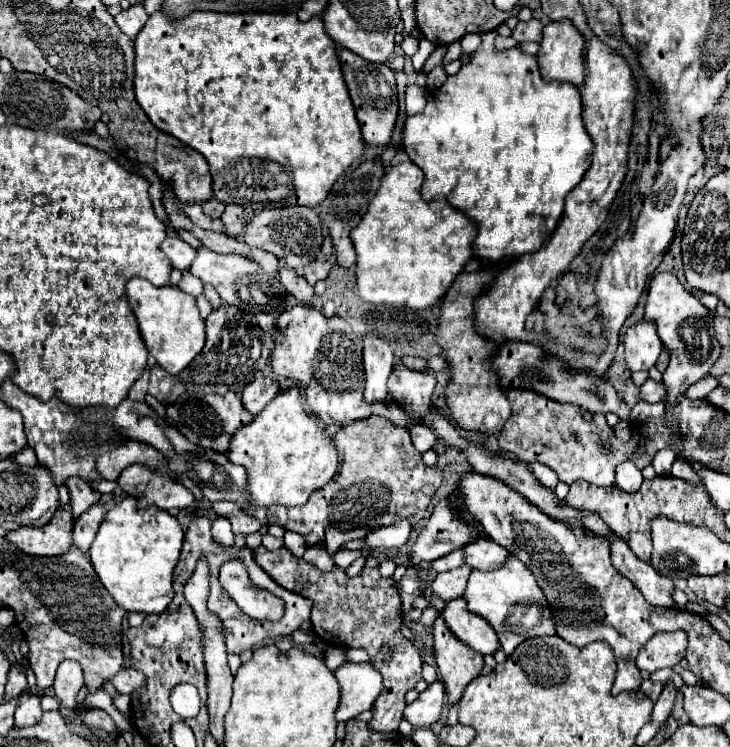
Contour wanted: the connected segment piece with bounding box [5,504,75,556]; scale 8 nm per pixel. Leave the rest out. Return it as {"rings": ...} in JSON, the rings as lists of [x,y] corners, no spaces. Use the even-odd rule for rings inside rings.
{"rings":[[[65,504],[55,512],[49,524],[43,528],[19,528],[15,532],[7,532],[5,538],[13,542],[21,552],[33,556],[61,556],[71,544],[71,528],[73,528],[71,504]]]}

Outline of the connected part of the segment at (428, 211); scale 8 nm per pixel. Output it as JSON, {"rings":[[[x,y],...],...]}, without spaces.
{"rings":[[[401,162],[389,170],[367,214],[351,232],[357,250],[359,296],[371,304],[393,304],[423,310],[435,306],[447,294],[451,280],[473,256],[477,224],[447,200],[425,202],[421,198],[423,172],[413,162]]]}

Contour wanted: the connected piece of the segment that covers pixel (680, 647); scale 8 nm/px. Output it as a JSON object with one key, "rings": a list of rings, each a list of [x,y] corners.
{"rings":[[[675,630],[671,634],[661,632],[651,638],[637,656],[637,666],[645,672],[655,672],[661,668],[673,668],[685,658],[687,634],[683,630]]]}

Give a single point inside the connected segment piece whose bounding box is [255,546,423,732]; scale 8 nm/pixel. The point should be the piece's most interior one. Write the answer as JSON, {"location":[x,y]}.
{"location":[365,612]}

